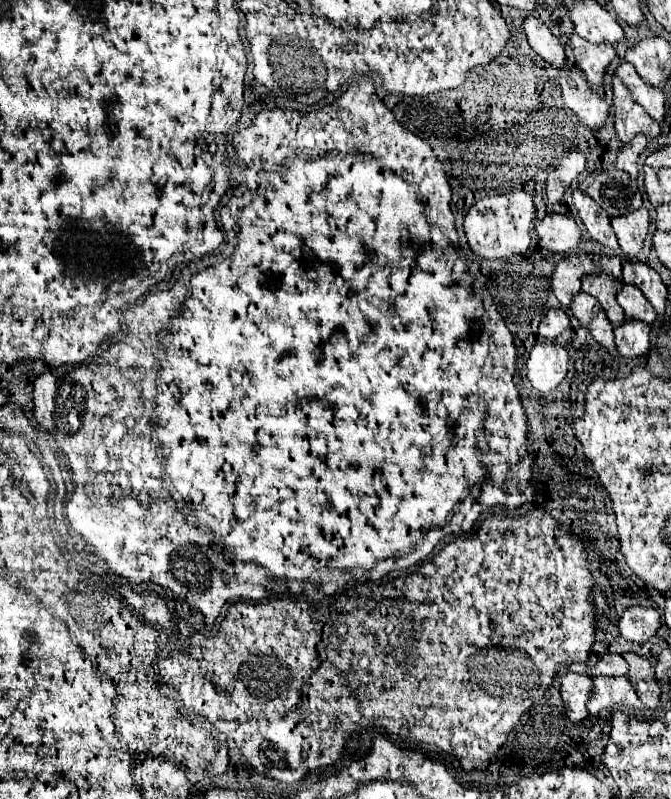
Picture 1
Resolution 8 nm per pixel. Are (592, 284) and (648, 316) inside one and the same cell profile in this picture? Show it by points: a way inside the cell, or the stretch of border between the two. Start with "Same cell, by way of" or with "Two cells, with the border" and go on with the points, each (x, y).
Two cells, with the border (624, 284), (617, 295), (617, 301), (623, 308), (626, 320)

